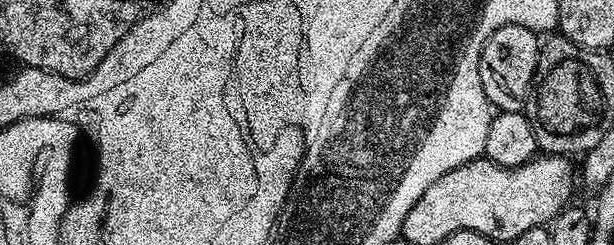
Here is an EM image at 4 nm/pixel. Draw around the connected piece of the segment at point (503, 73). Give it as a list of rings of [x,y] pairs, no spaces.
[[[501,26],[485,42],[479,59],[481,86],[487,101],[501,112],[523,112],[535,82],[535,71],[541,47],[540,33],[525,26]]]

